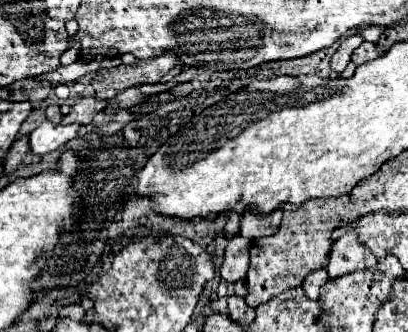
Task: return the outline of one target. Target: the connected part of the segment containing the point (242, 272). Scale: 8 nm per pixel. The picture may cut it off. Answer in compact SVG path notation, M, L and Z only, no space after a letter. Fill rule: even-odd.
M241 235L233 237L225 249L225 261L221 267L223 281L235 283L239 279L245 279L247 267L249 267L249 247L251 241L243 239Z

